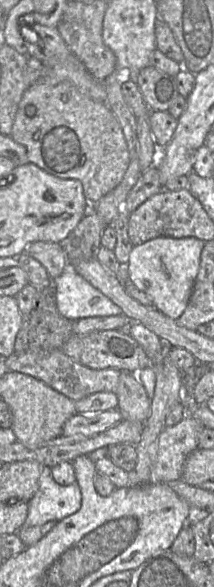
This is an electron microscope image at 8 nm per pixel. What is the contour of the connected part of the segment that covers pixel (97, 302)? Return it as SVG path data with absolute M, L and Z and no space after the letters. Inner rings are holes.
M73 269L52 280L59 313L71 321L121 315L122 309Z

